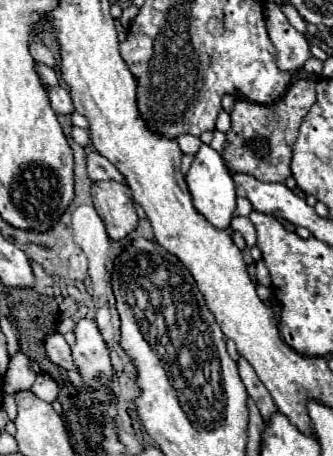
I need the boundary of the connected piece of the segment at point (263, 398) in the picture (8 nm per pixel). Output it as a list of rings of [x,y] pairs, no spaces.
[[[243,357],[239,359],[237,365],[239,365],[241,381],[243,381],[243,385],[245,385],[247,393],[249,393],[249,397],[251,397],[251,399],[255,401],[255,405],[259,407],[263,419],[269,419],[269,415],[273,415],[273,411],[277,411],[277,405],[273,403],[273,399],[271,399],[267,387],[259,381],[257,373],[253,371],[253,367],[251,367]]]

